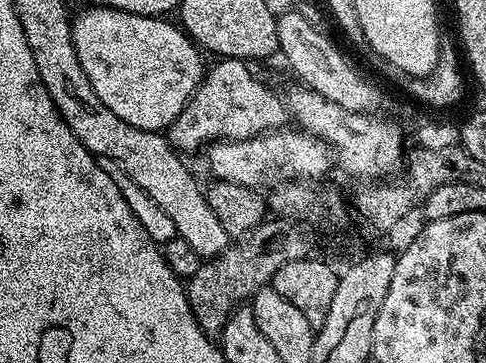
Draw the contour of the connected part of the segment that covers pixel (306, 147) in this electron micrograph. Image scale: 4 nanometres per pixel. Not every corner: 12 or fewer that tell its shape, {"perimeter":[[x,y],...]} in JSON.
{"perimeter":[[301,129],[214,142],[213,175],[269,189],[333,167],[325,141]]}

